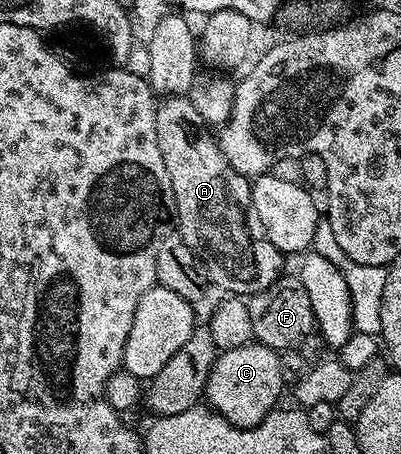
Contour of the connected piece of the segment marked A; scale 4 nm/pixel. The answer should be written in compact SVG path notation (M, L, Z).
M187 94L159 100L156 109L158 149L162 149L162 162L166 164L166 173L170 173L170 185L174 189L174 223L182 241L186 241L204 262L208 278L215 286L217 283L224 293L236 297L251 297L281 278L280 266L285 256L273 253L265 238L252 236L248 228L252 202L249 176L232 168L220 151L219 142L213 134L211 137L203 131L206 129L200 122L200 115Z

